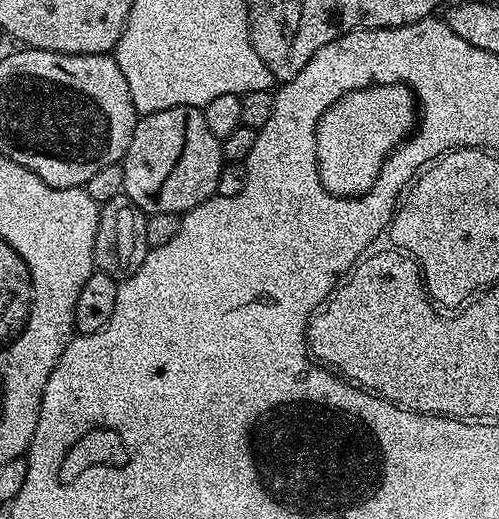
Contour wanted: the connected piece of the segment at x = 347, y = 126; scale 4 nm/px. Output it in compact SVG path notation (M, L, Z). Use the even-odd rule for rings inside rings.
M365 90L337 97L334 106L329 109L328 124L320 130L320 141L324 145L318 150L316 159L320 181L328 192L336 196L360 196L368 192L378 178L378 170L382 170L382 149L397 148L408 138L415 124L412 118L406 118L397 97L388 96L386 92Z

